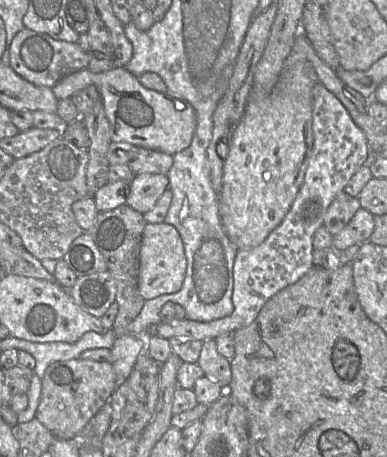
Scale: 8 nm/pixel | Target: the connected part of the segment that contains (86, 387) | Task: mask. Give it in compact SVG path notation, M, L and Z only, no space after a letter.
M71 359L50 364L41 383L41 397L35 419L43 424L57 440L80 438L80 433L92 417L106 404L117 387L116 376L111 363L87 359Z

